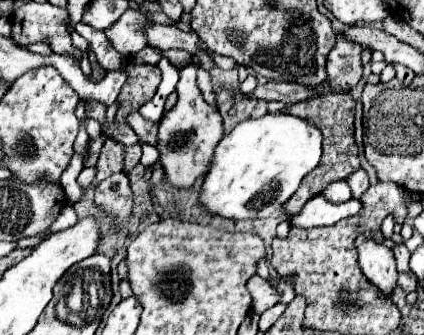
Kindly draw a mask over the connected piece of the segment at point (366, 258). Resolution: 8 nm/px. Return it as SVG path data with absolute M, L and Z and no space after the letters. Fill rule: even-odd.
M373 240L363 242L359 248L359 264L367 280L385 296L391 298L395 286L397 286L397 268L393 250L389 250L383 244L377 244Z

